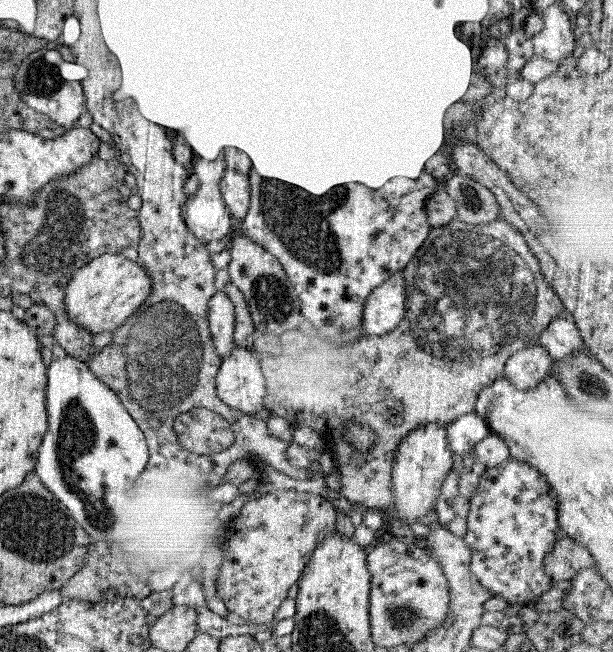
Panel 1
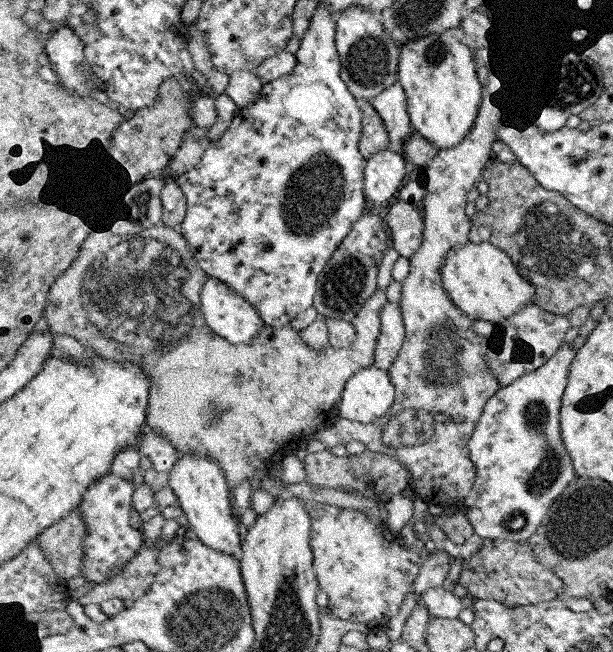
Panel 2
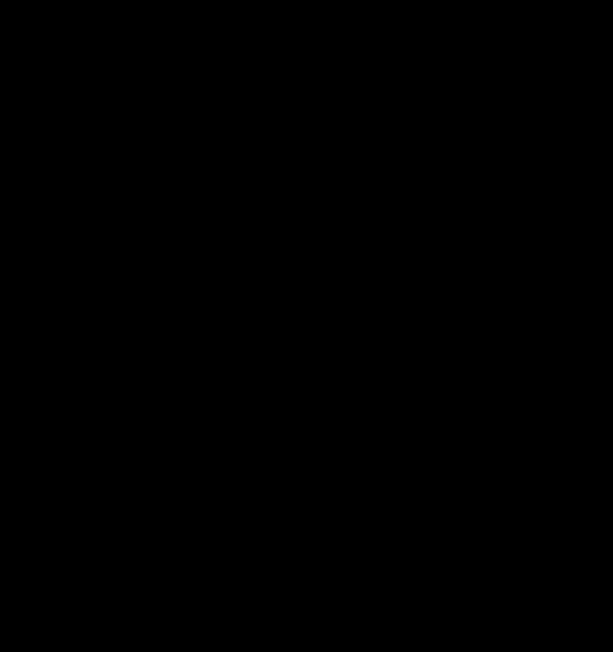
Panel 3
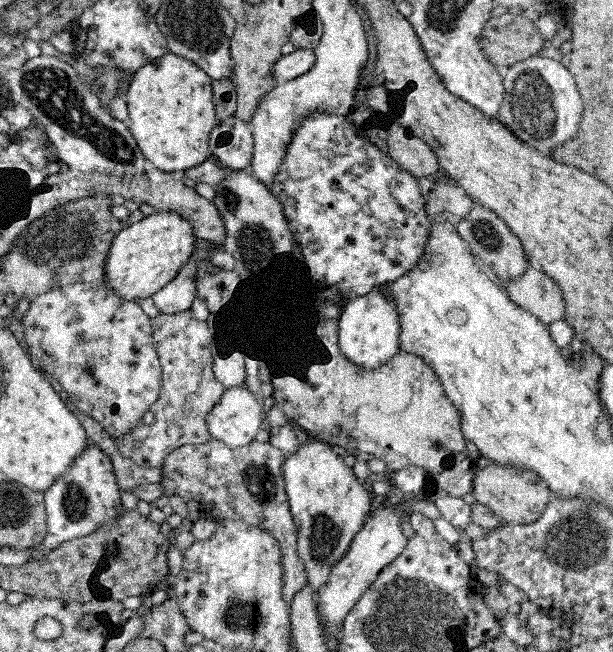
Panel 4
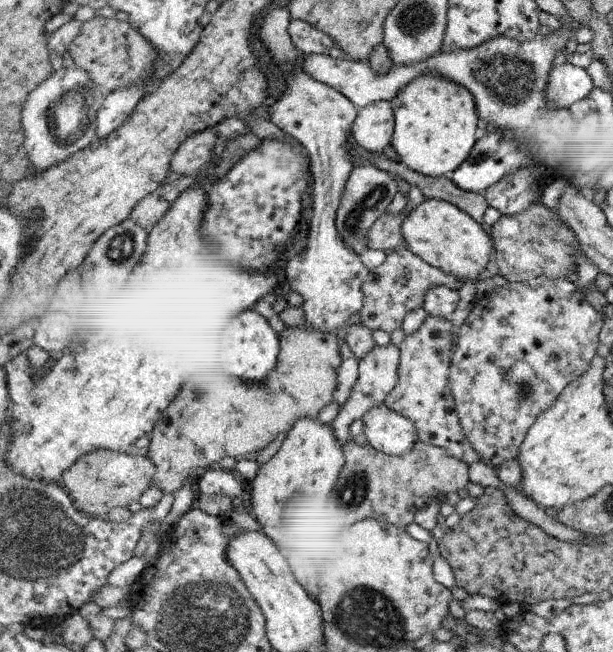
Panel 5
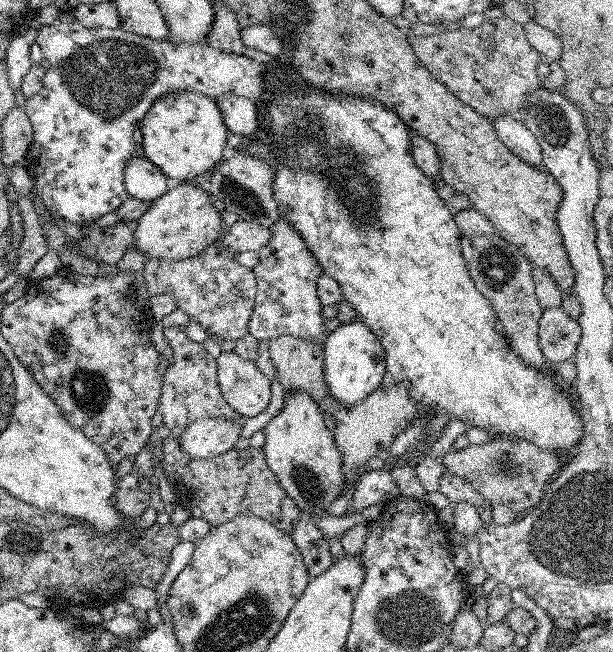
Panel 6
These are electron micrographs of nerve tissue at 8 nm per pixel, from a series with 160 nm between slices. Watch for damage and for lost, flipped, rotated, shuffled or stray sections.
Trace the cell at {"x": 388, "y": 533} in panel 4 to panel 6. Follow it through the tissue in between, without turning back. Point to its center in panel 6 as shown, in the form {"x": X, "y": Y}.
{"x": 315, "y": 631}

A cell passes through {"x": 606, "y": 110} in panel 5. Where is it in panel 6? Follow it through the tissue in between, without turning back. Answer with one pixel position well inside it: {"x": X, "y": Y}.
{"x": 18, "y": 58}

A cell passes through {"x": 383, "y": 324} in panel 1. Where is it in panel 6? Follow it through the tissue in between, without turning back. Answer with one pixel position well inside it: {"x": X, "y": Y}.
{"x": 354, "y": 362}

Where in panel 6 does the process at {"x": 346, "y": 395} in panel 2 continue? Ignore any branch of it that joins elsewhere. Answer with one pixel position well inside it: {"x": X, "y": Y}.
{"x": 206, "y": 438}

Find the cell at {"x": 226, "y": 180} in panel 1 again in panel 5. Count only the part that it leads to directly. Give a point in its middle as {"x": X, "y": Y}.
{"x": 373, "y": 129}

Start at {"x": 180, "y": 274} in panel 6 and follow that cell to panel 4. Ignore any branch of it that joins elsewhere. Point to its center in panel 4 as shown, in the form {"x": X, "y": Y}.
{"x": 219, "y": 289}

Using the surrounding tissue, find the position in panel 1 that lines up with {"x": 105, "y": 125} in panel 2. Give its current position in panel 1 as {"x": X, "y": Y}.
{"x": 507, "y": 125}

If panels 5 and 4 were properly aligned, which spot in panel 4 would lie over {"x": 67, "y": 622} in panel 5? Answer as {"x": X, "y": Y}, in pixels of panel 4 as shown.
{"x": 545, "y": 622}

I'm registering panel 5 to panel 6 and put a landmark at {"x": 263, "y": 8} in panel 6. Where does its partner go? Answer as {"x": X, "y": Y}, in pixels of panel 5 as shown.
{"x": 349, "y": 8}

